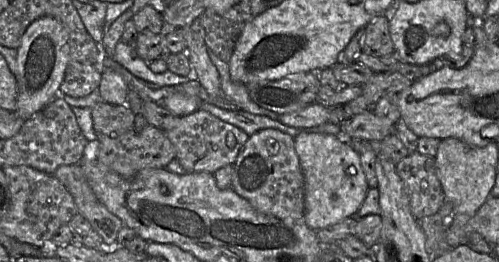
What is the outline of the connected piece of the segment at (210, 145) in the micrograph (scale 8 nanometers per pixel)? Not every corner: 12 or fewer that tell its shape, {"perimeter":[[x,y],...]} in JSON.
{"perimeter":[[200,109],[165,133],[188,173],[234,164],[249,138]]}

